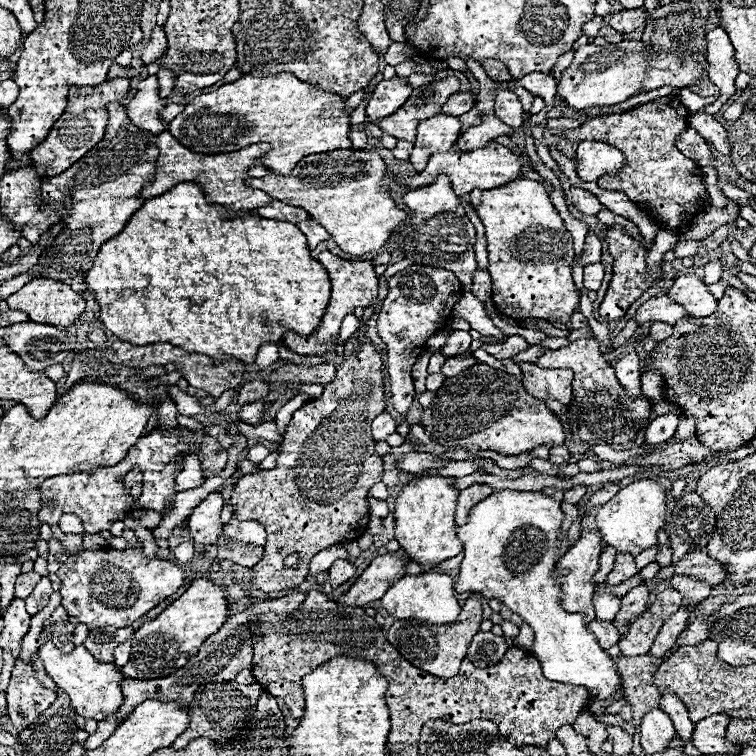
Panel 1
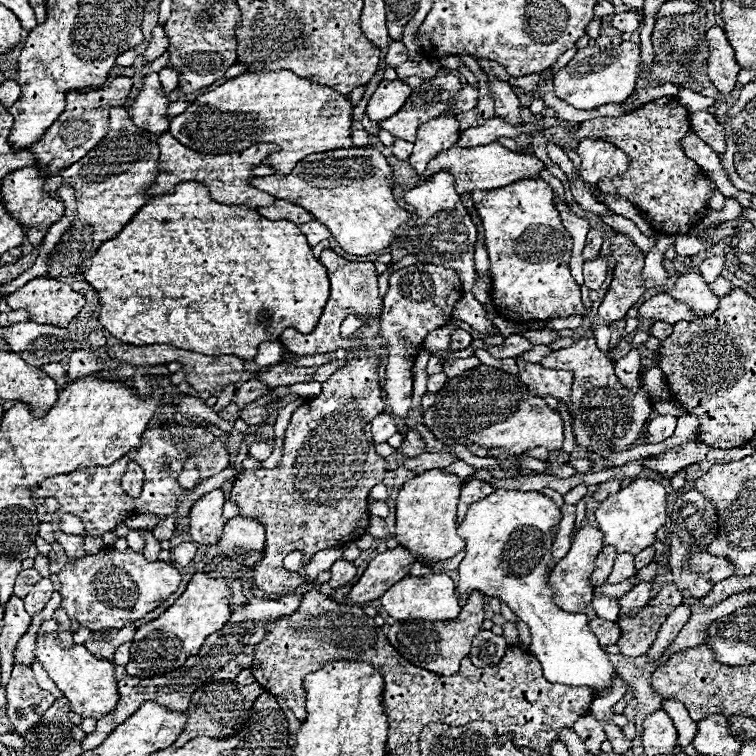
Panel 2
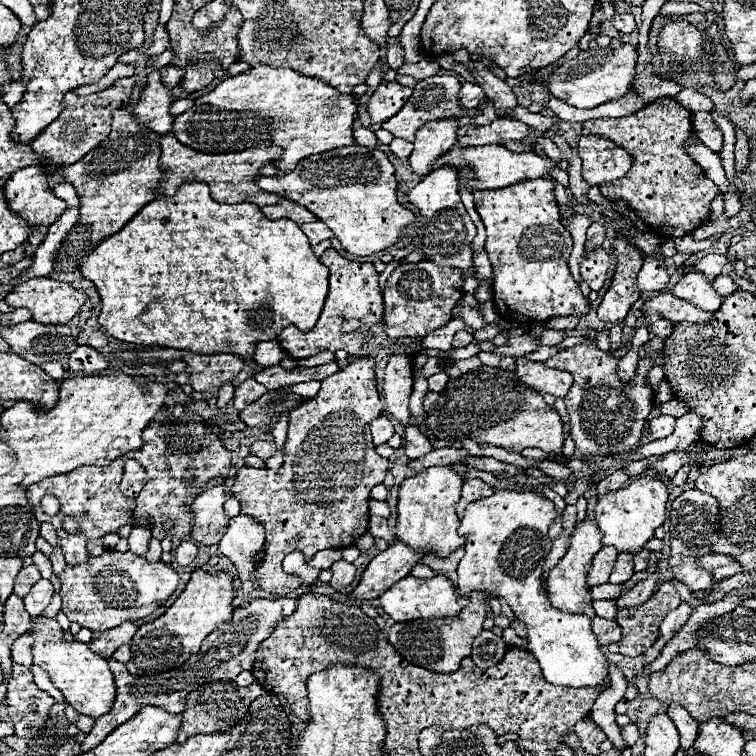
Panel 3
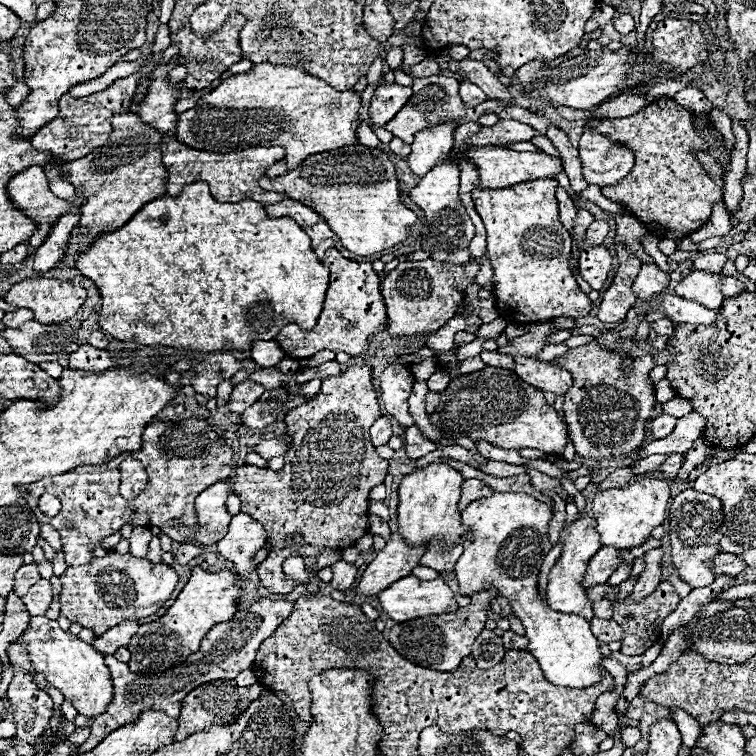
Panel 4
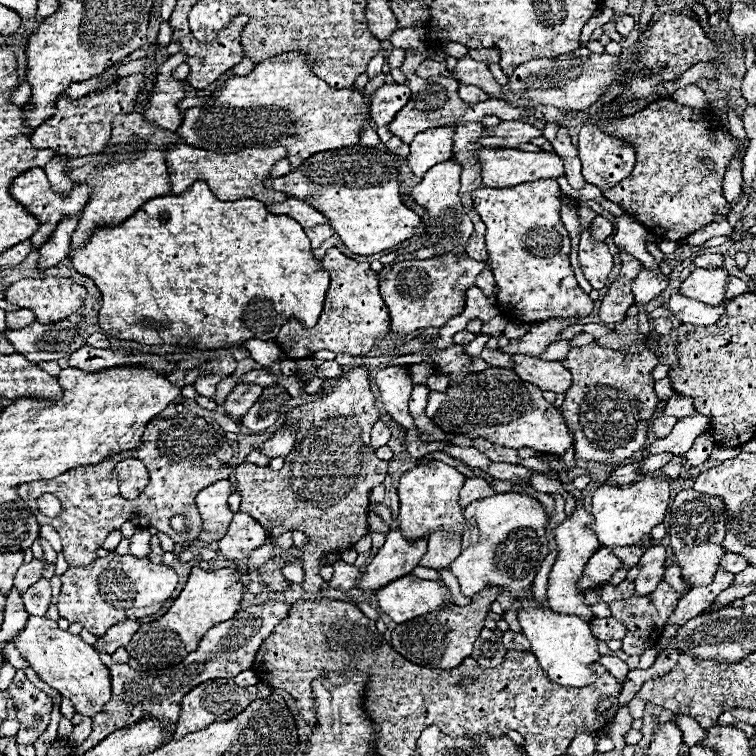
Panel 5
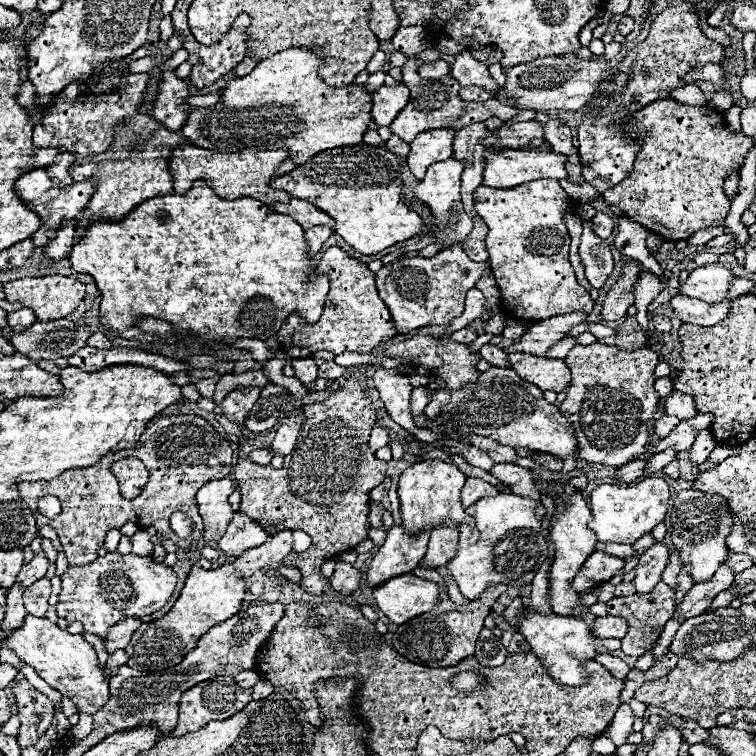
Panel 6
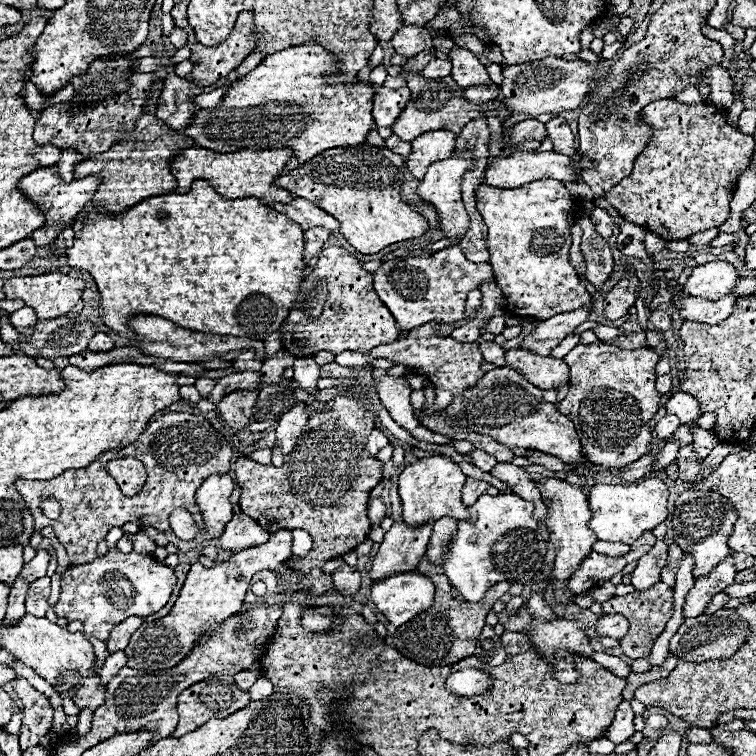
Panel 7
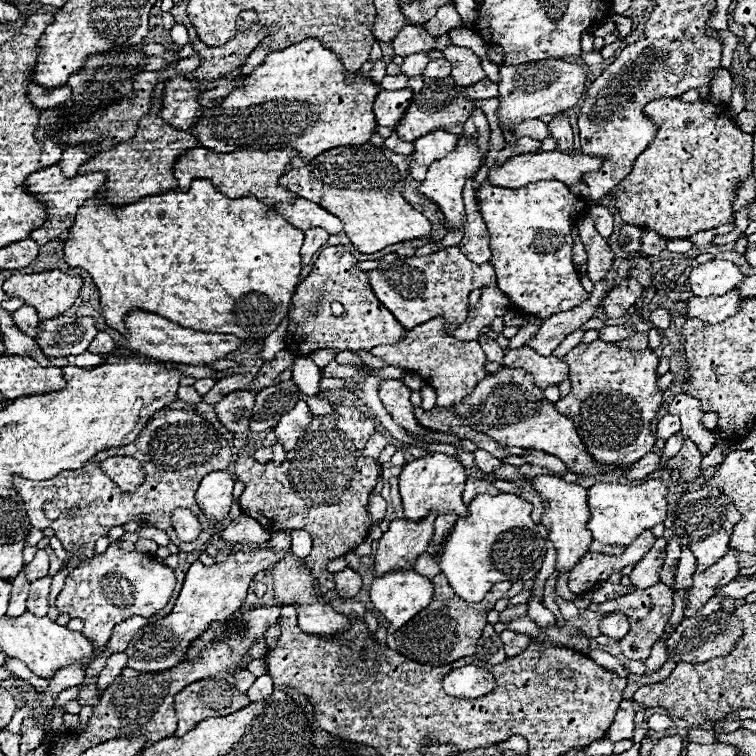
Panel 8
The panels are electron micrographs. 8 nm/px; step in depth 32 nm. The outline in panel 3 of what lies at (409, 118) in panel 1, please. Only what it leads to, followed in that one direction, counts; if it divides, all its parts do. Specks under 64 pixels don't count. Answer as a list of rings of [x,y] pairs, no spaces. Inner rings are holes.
[[[434,76],[434,78],[420,80],[418,86],[414,88],[412,96],[408,98],[406,106],[402,106],[402,110],[398,114],[394,114],[394,118],[382,122],[382,128],[388,130],[390,134],[394,134],[396,138],[402,138],[406,142],[414,142],[414,134],[416,134],[416,130],[422,124],[438,120],[438,118],[456,118],[456,116],[464,114],[464,110],[460,110],[456,102],[448,100],[448,96],[452,96],[454,92],[458,92],[460,86],[462,84],[460,84],[458,76]]]

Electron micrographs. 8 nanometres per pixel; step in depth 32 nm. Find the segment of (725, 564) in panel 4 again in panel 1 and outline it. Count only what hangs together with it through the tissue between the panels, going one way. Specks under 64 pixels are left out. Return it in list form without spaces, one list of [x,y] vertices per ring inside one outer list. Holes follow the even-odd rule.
[[[696,548],[694,552],[686,554],[680,562],[676,564],[668,564],[664,566],[654,578],[646,580],[644,584],[648,586],[648,590],[656,590],[660,582],[672,578],[672,576],[690,576],[690,578],[698,578],[702,582],[708,582],[710,586],[720,584],[726,578],[726,568],[720,566],[716,560],[712,560],[704,548]]]

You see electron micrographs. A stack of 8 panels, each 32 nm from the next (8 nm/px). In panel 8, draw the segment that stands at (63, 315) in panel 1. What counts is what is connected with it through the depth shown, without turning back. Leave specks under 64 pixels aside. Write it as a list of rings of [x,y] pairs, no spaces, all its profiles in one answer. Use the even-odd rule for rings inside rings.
[[[60,270],[44,274],[16,274],[4,282],[10,298],[22,298],[24,304],[38,310],[38,318],[56,318],[74,306],[82,290],[82,278]]]

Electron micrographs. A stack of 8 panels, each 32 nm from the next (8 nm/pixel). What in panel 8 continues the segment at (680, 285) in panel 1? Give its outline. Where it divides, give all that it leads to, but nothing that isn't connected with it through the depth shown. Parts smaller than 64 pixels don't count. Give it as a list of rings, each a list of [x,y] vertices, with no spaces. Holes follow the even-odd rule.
[[[712,260],[698,264],[688,278],[688,288],[694,296],[722,296],[742,282],[740,268],[728,260]]]

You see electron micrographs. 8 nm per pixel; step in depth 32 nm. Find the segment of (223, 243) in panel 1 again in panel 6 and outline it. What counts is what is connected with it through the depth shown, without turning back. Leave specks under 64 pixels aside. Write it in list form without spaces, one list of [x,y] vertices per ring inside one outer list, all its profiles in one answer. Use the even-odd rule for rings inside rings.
[[[196,180],[192,184],[192,188],[186,194],[166,194],[166,196],[156,196],[146,200],[144,204],[140,204],[136,210],[132,210],[126,218],[122,218],[120,222],[94,222],[88,230],[86,236],[70,250],[70,264],[76,272],[80,274],[90,274],[102,294],[102,304],[100,304],[100,324],[106,326],[106,332],[110,332],[112,336],[118,338],[126,338],[126,340],[138,340],[142,344],[146,344],[148,334],[144,334],[140,328],[136,328],[136,322],[142,320],[144,316],[156,318],[156,320],[164,320],[168,324],[172,324],[172,330],[178,334],[194,334],[194,336],[202,336],[206,340],[214,340],[214,342],[232,342],[238,338],[258,338],[258,340],[268,340],[270,336],[276,336],[280,326],[286,322],[286,318],[294,312],[298,312],[306,324],[316,324],[322,308],[324,308],[324,300],[328,294],[328,276],[326,274],[314,274],[316,272],[316,264],[314,260],[308,256],[308,240],[304,236],[302,226],[298,226],[298,222],[294,222],[290,216],[284,214],[274,214],[268,210],[266,204],[262,204],[260,200],[254,198],[240,198],[240,200],[220,200],[212,188],[206,186],[204,180]]]

